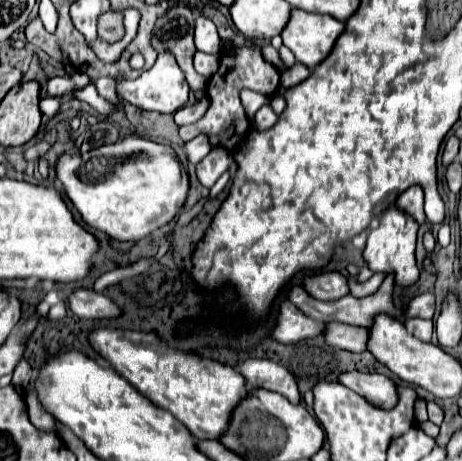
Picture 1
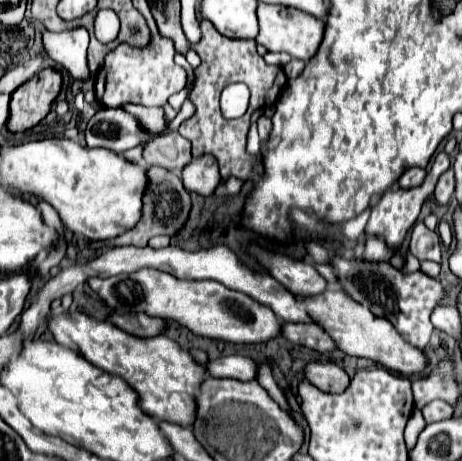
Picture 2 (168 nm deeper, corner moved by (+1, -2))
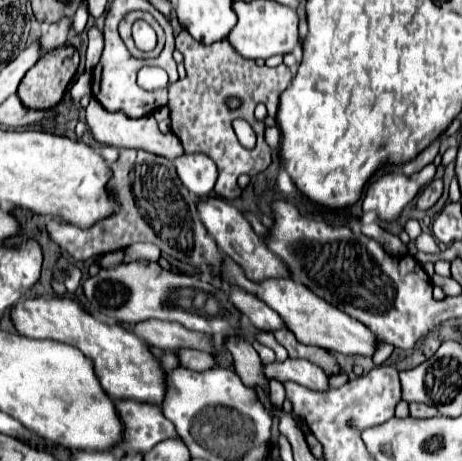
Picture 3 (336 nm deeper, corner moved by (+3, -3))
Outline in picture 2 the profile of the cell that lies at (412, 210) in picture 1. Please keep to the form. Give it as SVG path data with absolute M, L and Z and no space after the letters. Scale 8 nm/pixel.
M415 166L415 168L405 170L397 182L399 182L399 186L401 186L401 188L413 188L413 186L419 186L419 184L423 182L425 174L427 174L427 170L425 170L425 168Z

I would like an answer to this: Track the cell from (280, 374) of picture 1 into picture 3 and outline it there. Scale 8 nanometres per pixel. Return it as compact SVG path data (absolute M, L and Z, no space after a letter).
M179 349L179 359L181 359L181 367L193 369L193 371L207 371L211 367L217 367L217 361L213 355L205 353L205 351L195 351L195 349Z

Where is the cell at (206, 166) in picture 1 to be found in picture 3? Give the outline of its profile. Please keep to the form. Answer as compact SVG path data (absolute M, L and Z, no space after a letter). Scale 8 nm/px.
M181 155L175 159L175 167L181 183L197 197L209 195L213 191L213 185L217 181L217 167L215 161L211 161L207 155Z

